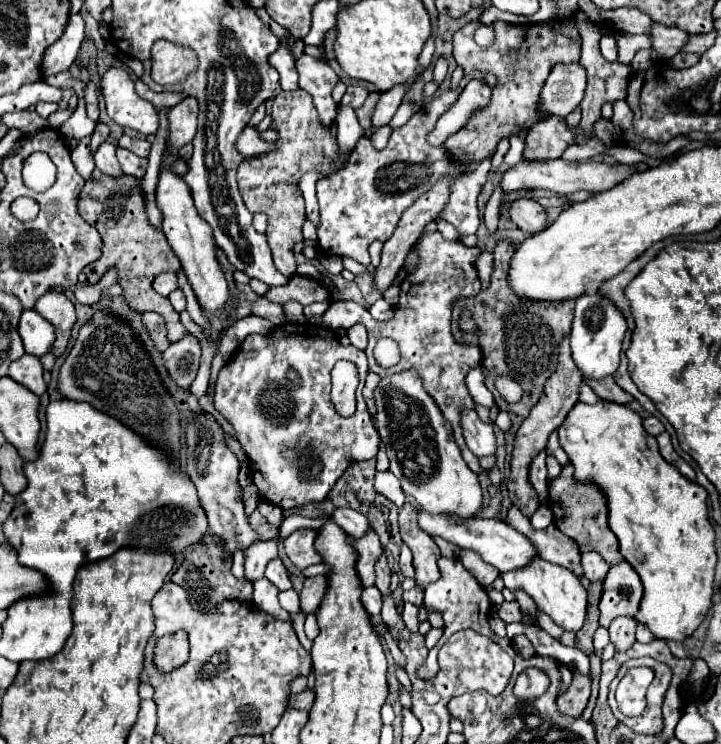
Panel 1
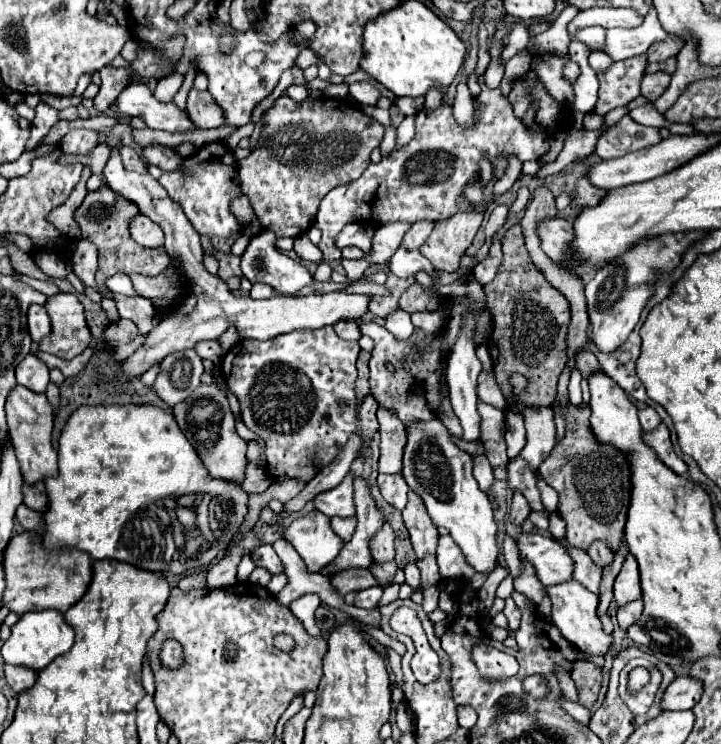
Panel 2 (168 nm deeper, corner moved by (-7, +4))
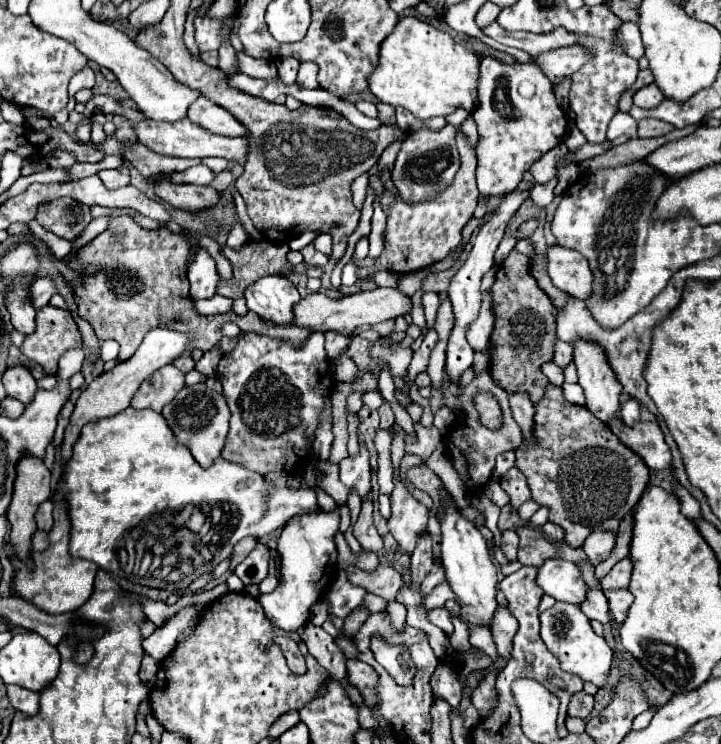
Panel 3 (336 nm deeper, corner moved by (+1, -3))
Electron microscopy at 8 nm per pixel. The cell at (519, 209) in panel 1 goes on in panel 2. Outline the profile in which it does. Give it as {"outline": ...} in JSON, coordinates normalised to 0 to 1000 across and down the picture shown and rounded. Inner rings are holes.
{"outline":[[[774,292],[757,294],[746,305],[746,316],[752,321],[755,340],[768,353],[774,353],[774,348],[779,348],[779,343],[785,343],[785,332],[791,332],[791,321],[796,321],[793,297],[774,294]]]}

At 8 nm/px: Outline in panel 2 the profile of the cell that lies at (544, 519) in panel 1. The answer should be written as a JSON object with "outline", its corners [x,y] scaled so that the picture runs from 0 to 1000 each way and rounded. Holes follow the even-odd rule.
{"outline":[[[716,614],[705,622],[705,655],[710,660],[724,663],[741,687],[755,687],[749,660],[743,652],[743,638],[724,614]]]}

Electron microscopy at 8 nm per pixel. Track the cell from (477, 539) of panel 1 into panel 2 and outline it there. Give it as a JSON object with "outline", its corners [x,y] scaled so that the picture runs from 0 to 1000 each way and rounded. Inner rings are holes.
{"outline":[[[721,716],[716,733],[721,746],[743,762],[743,773],[755,789],[793,778],[796,754],[791,751],[785,735],[779,735],[771,724],[752,722],[746,716]]]}

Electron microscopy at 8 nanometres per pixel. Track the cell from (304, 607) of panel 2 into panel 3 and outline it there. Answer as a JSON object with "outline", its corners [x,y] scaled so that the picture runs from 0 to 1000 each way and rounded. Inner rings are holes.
{"outline":[[[436,688],[436,691],[416,691],[408,694],[391,712],[383,739],[391,753],[391,785],[388,785],[388,804],[358,804],[358,809],[366,817],[369,831],[380,836],[380,841],[411,849],[416,841],[422,841],[430,831],[430,815],[452,796],[452,790],[460,785],[466,774],[466,731],[463,718],[472,707],[472,691],[463,688]]]}

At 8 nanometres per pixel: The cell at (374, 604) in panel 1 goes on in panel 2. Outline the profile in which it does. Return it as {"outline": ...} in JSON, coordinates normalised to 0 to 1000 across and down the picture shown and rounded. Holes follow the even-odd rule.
{"outline":[[[513,789],[513,792],[502,792],[497,794],[491,813],[502,816],[502,819],[519,819],[524,816],[524,808],[530,802],[530,789]]]}

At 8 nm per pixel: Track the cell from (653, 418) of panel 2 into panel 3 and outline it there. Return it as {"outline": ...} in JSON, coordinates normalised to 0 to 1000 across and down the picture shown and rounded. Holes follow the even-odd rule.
{"outline":[[[871,538],[863,548],[860,548],[860,559],[865,565],[868,573],[879,573],[888,567],[888,543],[882,538]]]}

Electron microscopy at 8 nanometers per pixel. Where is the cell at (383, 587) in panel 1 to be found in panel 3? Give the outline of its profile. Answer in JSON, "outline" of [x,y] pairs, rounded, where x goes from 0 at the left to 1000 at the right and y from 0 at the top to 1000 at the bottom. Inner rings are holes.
{"outline":[[[510,664],[508,672],[502,672],[502,688],[497,702],[491,704],[491,720],[499,728],[502,739],[524,742],[530,739],[530,720],[524,718],[519,702],[516,702],[516,667]]]}

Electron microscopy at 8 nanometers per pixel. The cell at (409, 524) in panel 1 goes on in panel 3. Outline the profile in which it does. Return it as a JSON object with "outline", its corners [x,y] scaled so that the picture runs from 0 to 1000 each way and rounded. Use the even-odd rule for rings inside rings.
{"outline":[[[551,570],[545,571],[551,586],[542,602],[544,621],[546,624],[546,659],[544,659],[544,694],[538,699],[541,718],[558,734],[563,745],[571,745],[577,728],[585,718],[594,715],[594,683],[580,677],[577,669],[560,656],[555,645],[555,620],[562,610],[562,579]]]}

